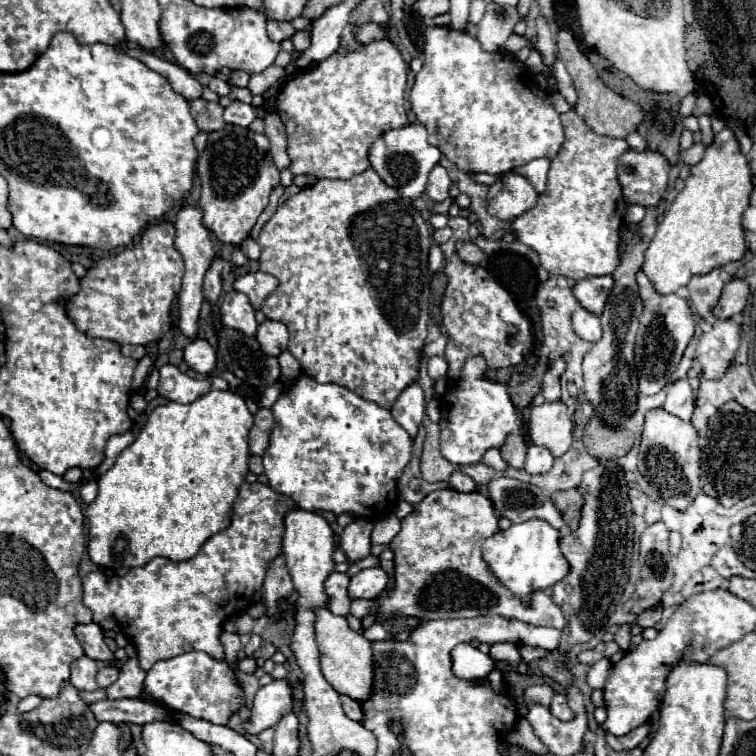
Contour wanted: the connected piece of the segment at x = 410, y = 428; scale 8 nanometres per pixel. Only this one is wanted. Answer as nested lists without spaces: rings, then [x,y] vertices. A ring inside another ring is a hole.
[[[411,383],[395,401],[391,407],[391,413],[395,421],[411,435],[415,437],[417,427],[421,425],[425,417],[425,399],[423,399],[423,389],[419,383]]]

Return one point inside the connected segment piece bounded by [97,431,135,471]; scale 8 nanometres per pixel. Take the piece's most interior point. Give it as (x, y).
(117, 443)

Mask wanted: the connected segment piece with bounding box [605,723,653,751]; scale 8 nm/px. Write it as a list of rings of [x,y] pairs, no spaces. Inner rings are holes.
[[[645,723],[643,727],[637,727],[635,731],[623,735],[623,737],[607,735],[605,741],[607,741],[607,745],[609,745],[611,749],[615,749],[615,751],[631,751],[631,749],[635,749],[651,731],[653,731],[653,725],[651,725],[651,723]]]

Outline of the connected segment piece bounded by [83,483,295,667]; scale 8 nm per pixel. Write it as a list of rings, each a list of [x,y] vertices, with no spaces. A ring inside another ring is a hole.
[[[243,483],[233,507],[235,507],[233,509],[235,515],[231,525],[215,533],[211,539],[207,539],[201,551],[189,561],[173,563],[165,557],[157,557],[143,567],[131,569],[123,577],[105,577],[99,571],[83,577],[83,603],[93,611],[93,621],[101,623],[113,617],[119,623],[121,631],[129,637],[129,641],[139,651],[141,667],[151,667],[161,659],[171,659],[185,651],[205,651],[215,659],[223,659],[225,653],[219,641],[219,633],[227,617],[225,613],[227,605],[229,605],[229,611],[233,611],[235,615],[235,613],[241,613],[243,609],[249,609],[249,605],[261,599],[261,585],[265,579],[267,563],[281,553],[283,517],[289,509],[295,507],[295,503],[289,497],[275,493],[267,485]]]

